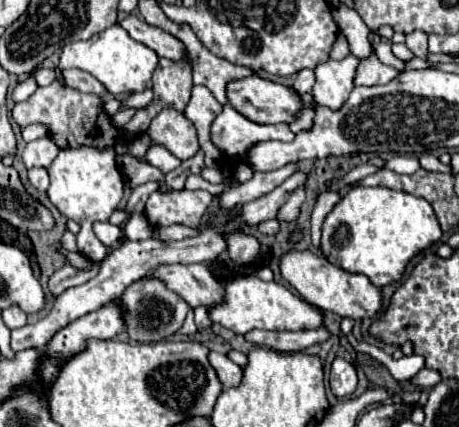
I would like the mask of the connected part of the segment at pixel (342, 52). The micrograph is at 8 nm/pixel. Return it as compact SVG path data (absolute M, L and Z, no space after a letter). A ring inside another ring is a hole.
M338 35L336 43L332 45L332 51L330 51L330 59L344 59L350 55L350 47L348 47L348 41L344 35Z

